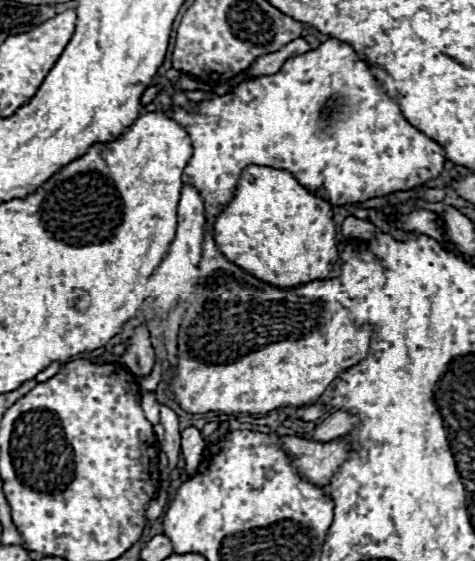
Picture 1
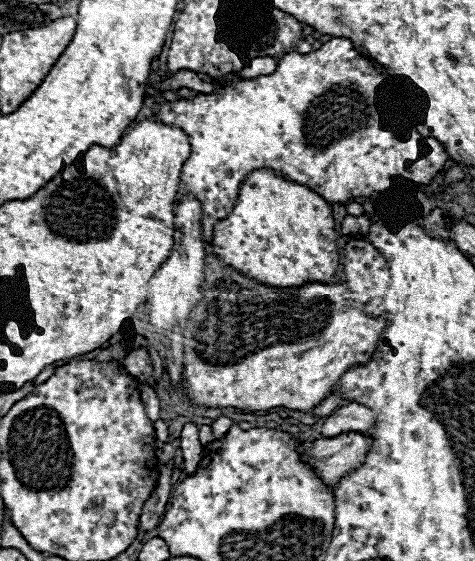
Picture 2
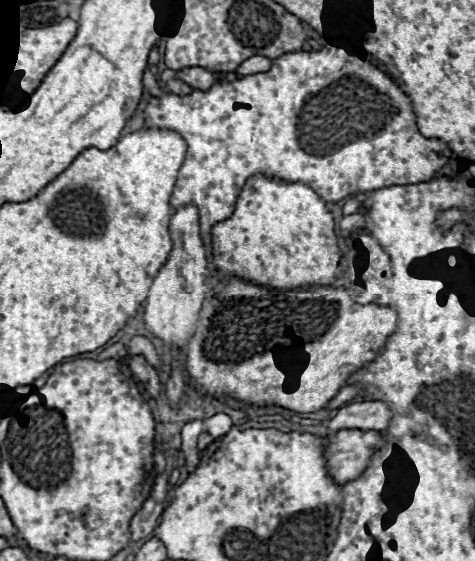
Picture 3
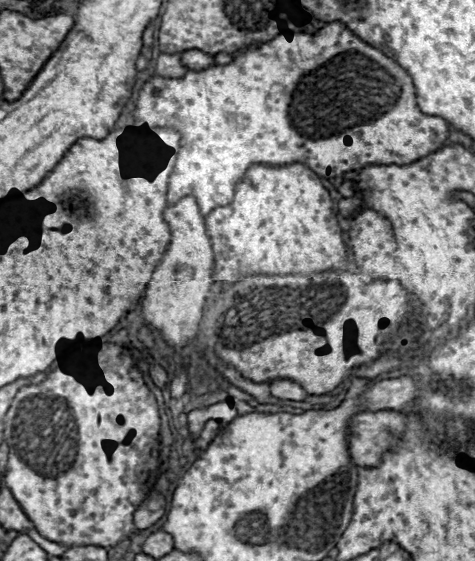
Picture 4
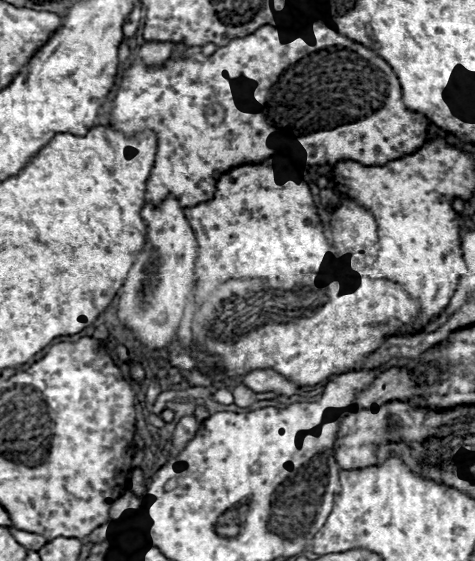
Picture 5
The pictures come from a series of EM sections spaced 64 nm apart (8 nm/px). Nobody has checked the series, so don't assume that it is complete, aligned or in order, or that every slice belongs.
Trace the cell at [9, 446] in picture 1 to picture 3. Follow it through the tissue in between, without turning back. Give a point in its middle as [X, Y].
[77, 456]

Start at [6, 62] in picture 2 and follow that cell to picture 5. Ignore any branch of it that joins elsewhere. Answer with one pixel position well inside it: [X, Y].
[8, 36]

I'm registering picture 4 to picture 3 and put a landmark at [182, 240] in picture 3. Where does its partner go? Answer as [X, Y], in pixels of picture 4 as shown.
[183, 227]

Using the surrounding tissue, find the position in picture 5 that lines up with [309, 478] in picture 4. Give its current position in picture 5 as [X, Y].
[285, 476]

